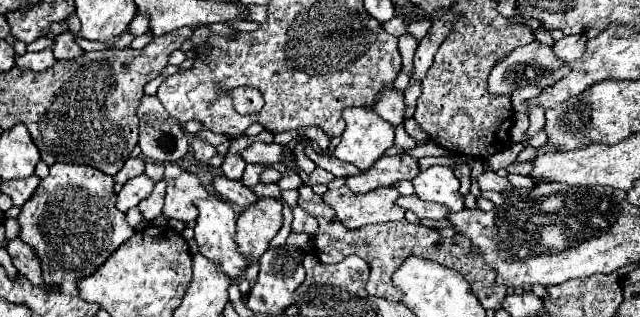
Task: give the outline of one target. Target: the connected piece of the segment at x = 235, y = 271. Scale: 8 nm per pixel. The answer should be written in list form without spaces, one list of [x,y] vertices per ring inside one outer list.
[[[211,194],[205,200],[197,200],[195,206],[199,210],[199,216],[195,220],[197,222],[195,240],[197,240],[199,252],[211,262],[215,262],[231,280],[237,280],[247,270],[247,262],[241,250],[237,250],[237,242],[235,242],[235,220],[237,220],[235,210],[227,202],[223,202],[217,194]]]

